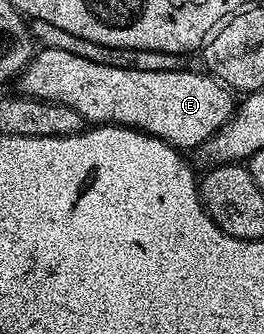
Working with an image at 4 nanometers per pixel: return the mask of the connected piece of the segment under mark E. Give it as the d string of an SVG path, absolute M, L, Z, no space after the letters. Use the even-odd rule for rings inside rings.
M41 47L19 76L20 94L67 105L89 125L136 127L172 147L200 148L235 114L234 92L219 79L197 71L148 71L145 67L99 65L64 49Z

